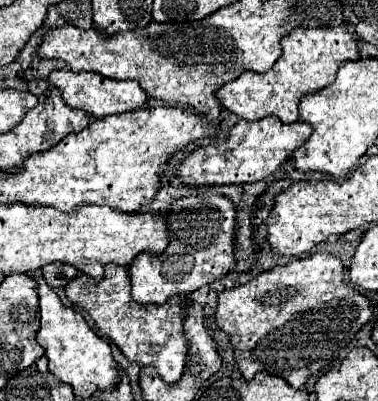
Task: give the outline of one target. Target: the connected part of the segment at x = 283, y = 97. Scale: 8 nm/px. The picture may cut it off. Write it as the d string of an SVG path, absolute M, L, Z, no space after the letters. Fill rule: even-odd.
M345 24L335 28L295 28L281 40L281 46L283 54L269 72L243 72L239 78L217 90L217 98L227 110L243 120L279 116L285 124L297 122L301 98L329 86L341 62L359 58L357 42Z

